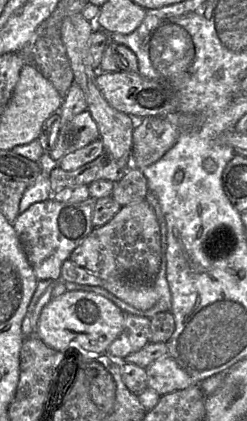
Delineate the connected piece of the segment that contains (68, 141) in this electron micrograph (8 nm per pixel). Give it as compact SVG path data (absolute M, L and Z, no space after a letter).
M88 110L65 122L60 130L55 147L49 156L55 161L73 153L100 138L97 123Z

